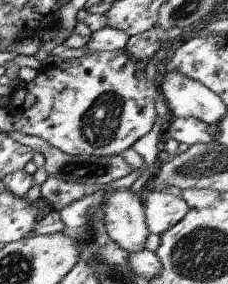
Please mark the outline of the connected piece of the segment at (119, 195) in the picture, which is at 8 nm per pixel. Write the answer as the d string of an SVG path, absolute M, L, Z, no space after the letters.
M129 188L109 190L102 199L102 222L109 239L127 253L143 249L149 234L142 201Z

